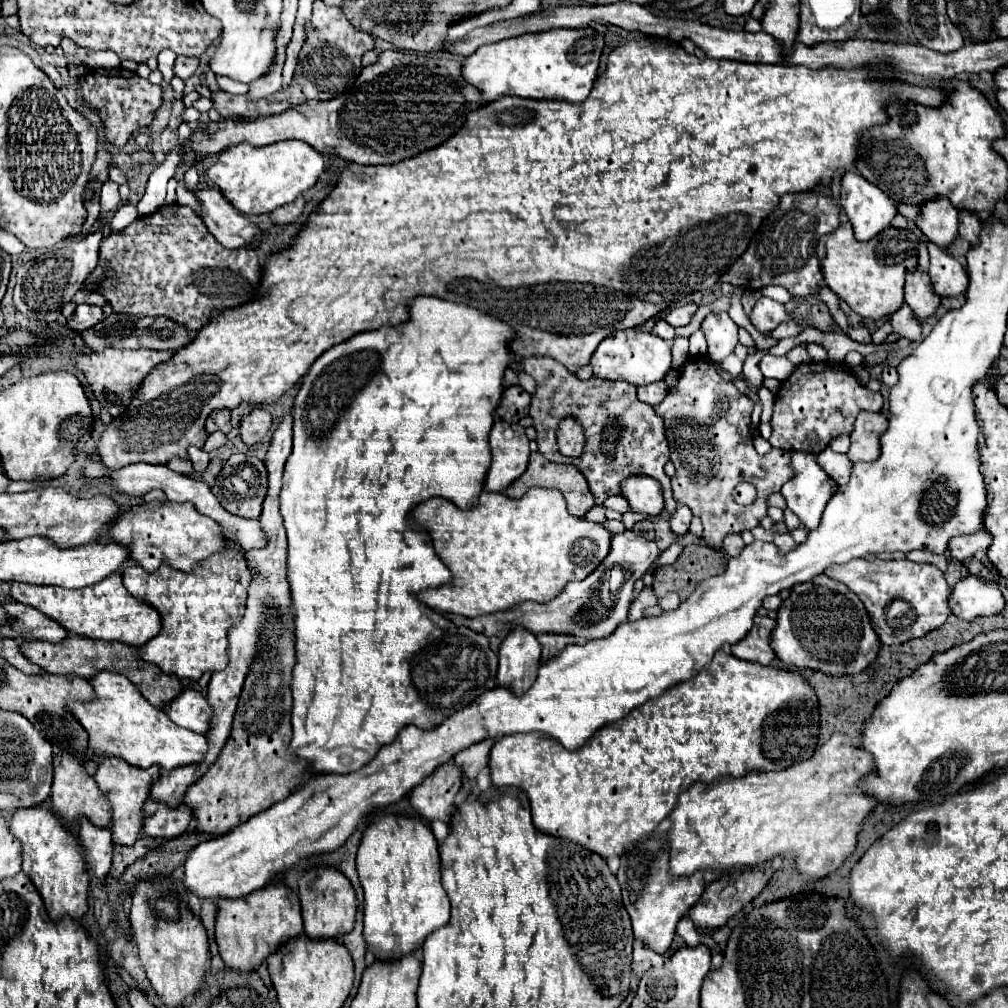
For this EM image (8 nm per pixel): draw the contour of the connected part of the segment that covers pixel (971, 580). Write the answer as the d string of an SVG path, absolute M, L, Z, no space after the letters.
M970 575L956 583L948 605L958 619L974 621L976 617L998 615L1004 609L1006 601L998 585Z

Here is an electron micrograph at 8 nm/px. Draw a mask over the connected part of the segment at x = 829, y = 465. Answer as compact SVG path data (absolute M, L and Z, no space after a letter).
M824 449L822 453L818 453L818 461L820 461L820 467L824 467L824 471L828 471L828 475L838 485L844 485L848 481L852 463L842 453L834 453L832 449Z

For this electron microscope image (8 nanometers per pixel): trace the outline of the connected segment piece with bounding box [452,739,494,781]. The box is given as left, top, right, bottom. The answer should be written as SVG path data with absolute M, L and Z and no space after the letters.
M484 739L484 743L476 743L476 747L468 747L468 751L460 751L456 759L452 759L464 773L466 779L474 781L478 771L488 765L488 753L494 745L494 739Z

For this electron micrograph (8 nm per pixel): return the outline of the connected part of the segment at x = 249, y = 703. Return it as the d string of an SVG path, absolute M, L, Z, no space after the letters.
M274 617L270 625L264 627L262 637L260 637L260 657L252 663L248 677L244 681L244 689L238 701L238 709L234 715L234 725L232 733L220 751L216 763L208 769L204 777L200 777L196 783L192 783L186 789L184 795L184 805L190 807L192 811L192 831L210 835L210 837L220 837L236 829L238 825L246 823L250 817L270 809L274 803L286 799L290 793L294 793L302 781L306 779L304 775L304 763L296 759L294 755L288 755L288 739L292 739L292 727L288 719L288 711L292 709L292 693L290 693L290 681L292 681L292 667L294 667L294 631L286 629L284 623Z

